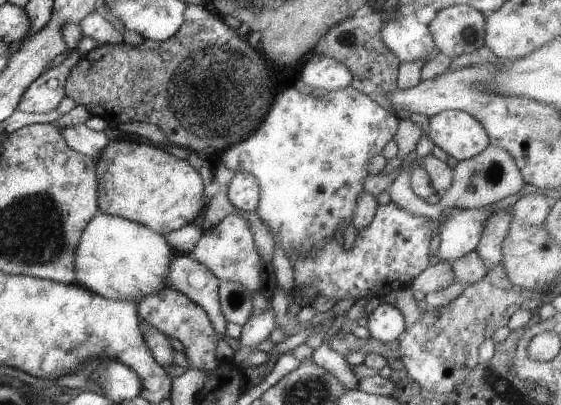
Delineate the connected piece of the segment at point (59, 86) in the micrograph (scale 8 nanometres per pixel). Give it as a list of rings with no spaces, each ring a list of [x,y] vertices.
[[[74,48],[60,64],[49,67],[42,75],[36,77],[24,89],[16,110],[40,114],[56,109],[65,96],[64,84],[68,72],[81,56]]]

